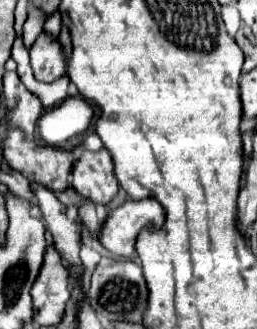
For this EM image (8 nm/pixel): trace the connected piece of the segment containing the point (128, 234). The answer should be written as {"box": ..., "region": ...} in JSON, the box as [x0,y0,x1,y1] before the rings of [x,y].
{"box":[98,200,164,258],"region":[[[126,200],[122,206],[108,212],[98,232],[98,240],[108,252],[128,258],[134,254],[138,232],[150,222],[156,228],[160,228],[164,222],[164,210],[156,200]]]}

